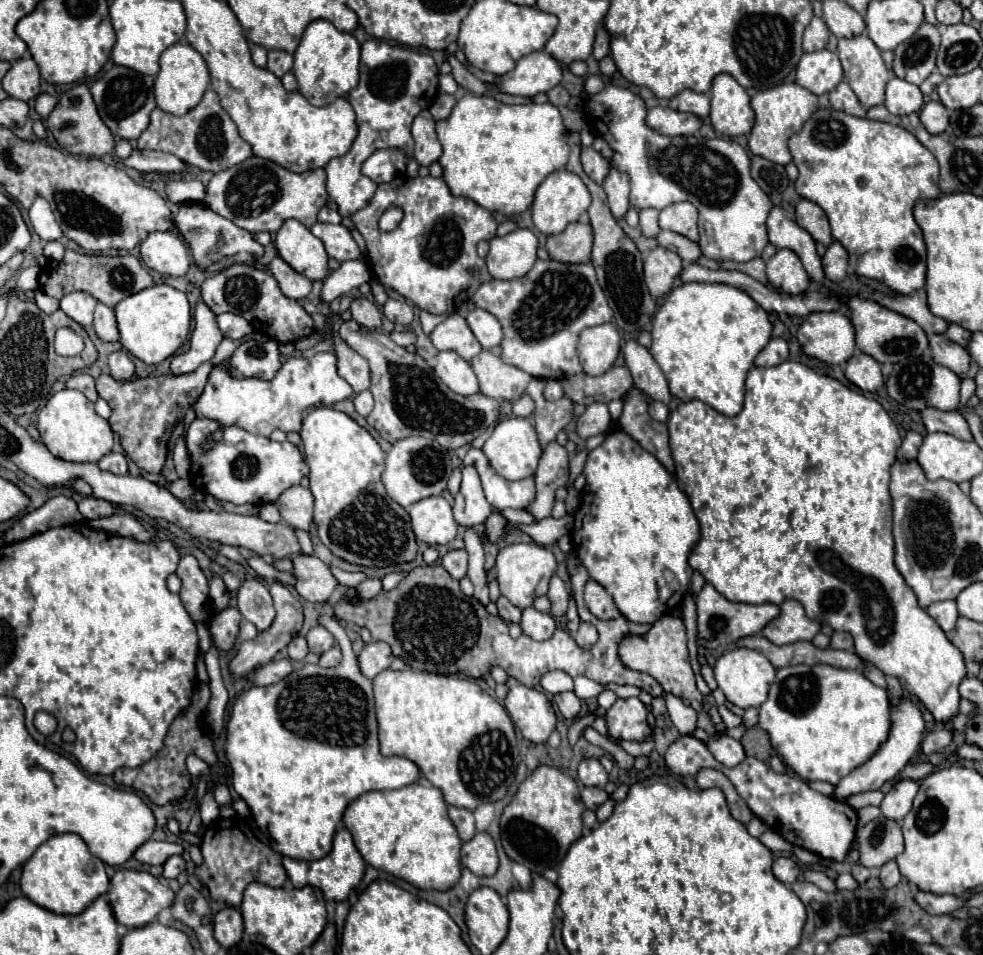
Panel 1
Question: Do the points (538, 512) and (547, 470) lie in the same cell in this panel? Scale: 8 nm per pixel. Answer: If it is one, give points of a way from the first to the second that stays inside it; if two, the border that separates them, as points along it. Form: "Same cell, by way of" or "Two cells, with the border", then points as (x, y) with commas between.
Same cell, by way of (540, 487)

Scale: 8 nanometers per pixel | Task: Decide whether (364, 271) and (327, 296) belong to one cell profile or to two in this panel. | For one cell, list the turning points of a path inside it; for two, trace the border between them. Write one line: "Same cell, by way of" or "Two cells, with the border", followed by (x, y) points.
Same cell, by way of (353, 280)

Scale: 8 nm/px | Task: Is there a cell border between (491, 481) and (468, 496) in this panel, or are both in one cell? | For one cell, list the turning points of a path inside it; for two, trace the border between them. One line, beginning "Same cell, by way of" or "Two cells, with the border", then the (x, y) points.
Two cells, with the border (461, 466), (469, 466), (476, 468), (482, 483), (482, 488), (484, 489), (484, 494), (487, 496), (488, 502), (495, 508), (495, 511)

